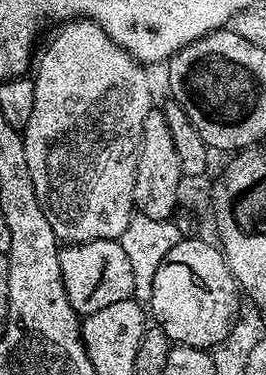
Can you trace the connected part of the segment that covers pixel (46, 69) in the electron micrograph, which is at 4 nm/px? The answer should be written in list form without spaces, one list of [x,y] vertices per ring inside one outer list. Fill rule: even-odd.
[[[75,18],[63,23],[62,28],[54,36],[54,41],[46,48],[42,57],[37,57],[36,71],[32,79],[36,86],[36,102],[32,105],[32,118],[28,118],[28,126],[21,133],[24,146],[24,158],[28,162],[28,170],[32,178],[32,186],[36,190],[36,198],[44,210],[44,218],[48,218],[48,226],[52,226],[54,235],[66,244],[79,244],[92,240],[119,241],[131,219],[136,215],[134,203],[134,187],[136,186],[136,170],[138,169],[138,154],[142,151],[142,135],[144,122],[152,110],[150,104],[150,80],[146,77],[147,69],[135,60],[108,35],[99,24],[85,18]]]

